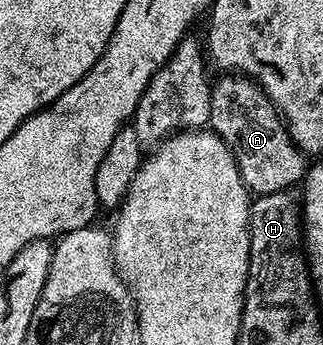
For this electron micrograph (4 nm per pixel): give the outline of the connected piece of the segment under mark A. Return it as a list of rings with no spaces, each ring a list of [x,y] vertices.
[[[225,73],[220,77],[222,79],[218,83],[216,80],[212,84],[213,96],[211,97],[208,126],[232,149],[245,186],[254,196],[279,193],[296,188],[296,183],[298,186],[307,174],[307,156],[304,151],[298,149],[293,138],[289,136],[289,128],[286,127],[284,119],[281,118],[280,111],[265,96],[263,88],[252,79],[236,73]]]

